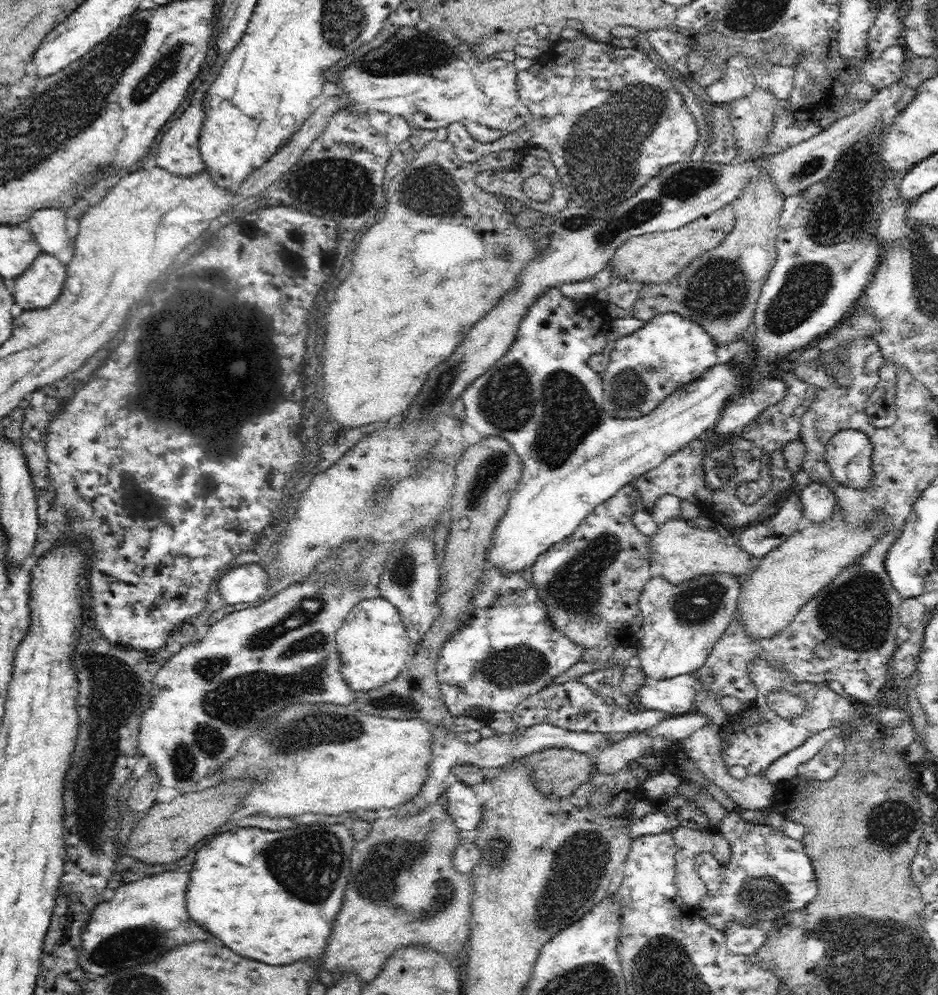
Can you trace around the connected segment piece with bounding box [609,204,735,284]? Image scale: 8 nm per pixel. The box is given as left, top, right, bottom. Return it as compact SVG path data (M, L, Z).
M727 204L712 214L700 216L678 229L648 233L638 238L630 237L616 249L613 258L609 261L611 274L628 281L640 281L642 284L671 281L680 274L688 262L716 248L730 234L734 225L733 205Z

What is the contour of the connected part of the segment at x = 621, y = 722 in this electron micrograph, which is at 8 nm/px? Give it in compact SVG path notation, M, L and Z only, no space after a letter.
M576 678L565 683L552 683L520 702L511 712L514 722L520 729L548 723L578 732L640 732L654 728L666 716L663 710L639 709L637 712L622 710L617 704L608 704L605 696L594 692L589 686Z

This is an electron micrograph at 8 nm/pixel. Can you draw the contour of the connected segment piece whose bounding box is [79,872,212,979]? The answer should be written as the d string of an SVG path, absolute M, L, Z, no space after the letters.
M164 872L138 882L124 882L111 900L99 902L81 934L79 963L88 977L93 979L127 966L136 967L182 942L212 938L212 934L192 922L186 912L188 880L188 874Z

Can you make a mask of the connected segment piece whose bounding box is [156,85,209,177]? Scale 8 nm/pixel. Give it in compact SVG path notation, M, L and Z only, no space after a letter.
M200 86L191 100L191 105L177 118L171 126L164 129L156 155L156 167L168 170L168 173L180 175L180 177L193 177L204 170L204 159L200 156L198 142L200 142L200 130L204 126L206 111L202 107L204 97L209 86Z

